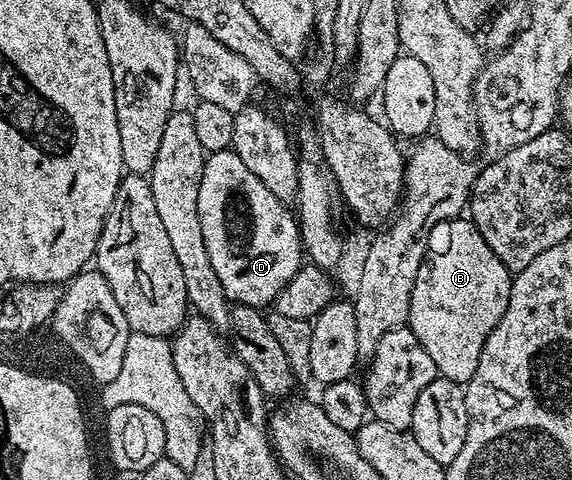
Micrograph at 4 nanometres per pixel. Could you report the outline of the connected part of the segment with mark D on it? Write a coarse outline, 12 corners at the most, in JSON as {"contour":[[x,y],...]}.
{"contour":[[231,148],[207,153],[200,229],[231,303],[304,265],[297,217]]}

